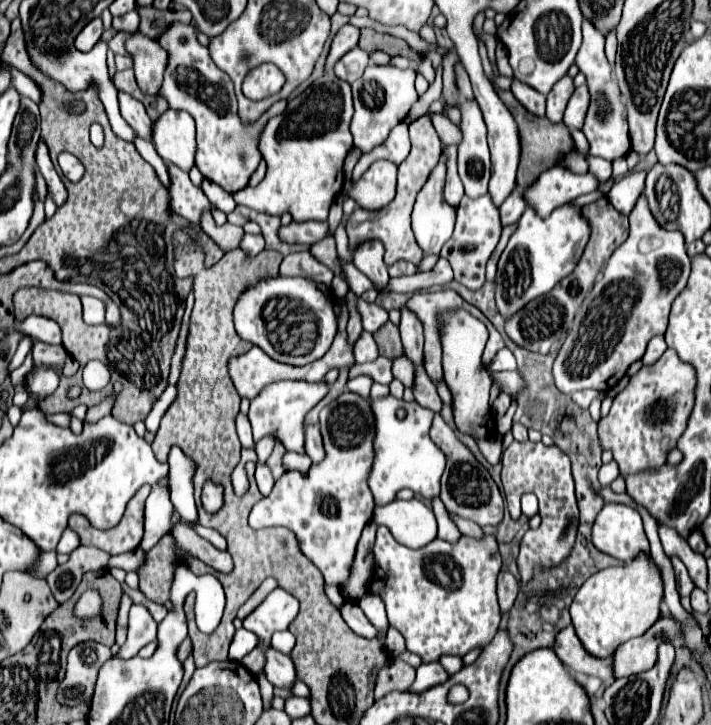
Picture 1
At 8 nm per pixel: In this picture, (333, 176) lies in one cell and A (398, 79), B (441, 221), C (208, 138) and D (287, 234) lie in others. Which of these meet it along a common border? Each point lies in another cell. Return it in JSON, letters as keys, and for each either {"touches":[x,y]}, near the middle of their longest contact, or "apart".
{"A":{"touches":[352,115]},"B":"apart","C":{"touches":[262,129]},"D":{"touches":[310,220]}}

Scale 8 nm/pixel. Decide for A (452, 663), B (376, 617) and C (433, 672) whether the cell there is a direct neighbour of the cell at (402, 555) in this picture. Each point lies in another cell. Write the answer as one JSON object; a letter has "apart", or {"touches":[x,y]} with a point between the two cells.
{"A":{"touches":[450,654]},"B":{"touches":[381,603]},"C":{"touches":[430,662]}}

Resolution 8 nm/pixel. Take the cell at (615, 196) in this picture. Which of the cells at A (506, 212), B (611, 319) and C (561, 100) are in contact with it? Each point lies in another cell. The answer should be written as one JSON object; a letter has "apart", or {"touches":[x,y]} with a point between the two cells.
{"A":"apart","B":{"touches":[635,204]},"C":"apart"}

